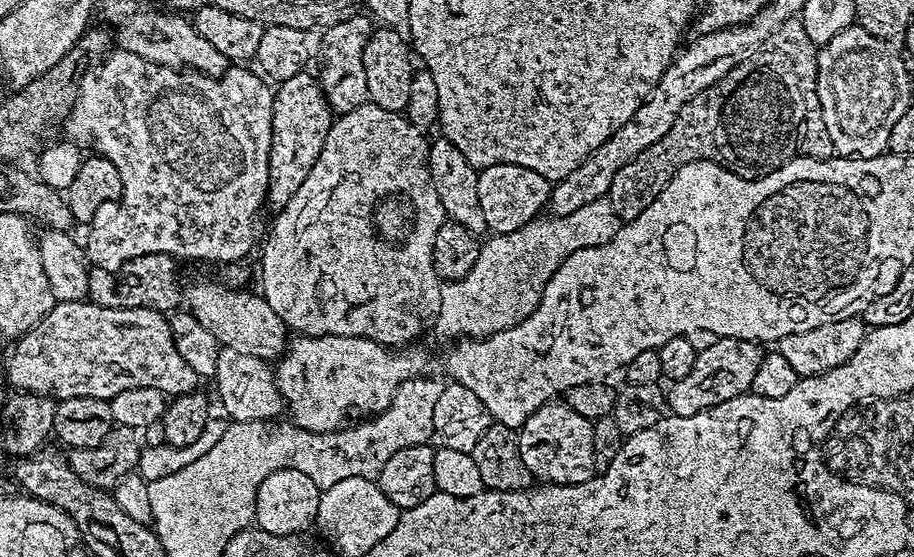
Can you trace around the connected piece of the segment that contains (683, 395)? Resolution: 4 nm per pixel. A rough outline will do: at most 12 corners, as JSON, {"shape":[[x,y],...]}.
{"shape":[[713,339],[666,408],[698,414],[745,395],[766,355],[757,341]]}

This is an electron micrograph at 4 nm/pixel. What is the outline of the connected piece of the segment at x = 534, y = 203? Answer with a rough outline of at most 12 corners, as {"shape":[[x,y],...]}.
{"shape":[[495,164],[474,201],[489,233],[543,211],[553,185],[526,166]]}

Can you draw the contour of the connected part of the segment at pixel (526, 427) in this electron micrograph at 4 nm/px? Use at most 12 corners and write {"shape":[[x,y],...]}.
{"shape":[[541,404],[516,441],[533,481],[597,475],[592,421]]}

